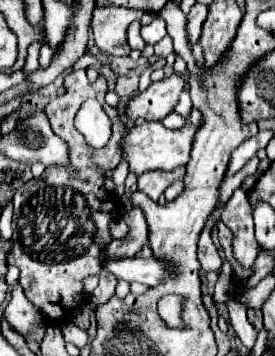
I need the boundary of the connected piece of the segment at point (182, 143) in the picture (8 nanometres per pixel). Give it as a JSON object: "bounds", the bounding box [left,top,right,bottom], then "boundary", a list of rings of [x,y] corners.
{"bounds":[120,121,196,175],"boundary":[[[142,121],[136,123],[126,137],[120,143],[122,149],[122,159],[128,161],[128,167],[132,173],[140,175],[144,171],[152,171],[152,169],[176,169],[180,165],[186,165],[190,159],[190,149],[192,149],[192,139],[196,135],[196,127],[186,123],[182,129],[178,131],[170,131],[166,129],[160,121]]]}

